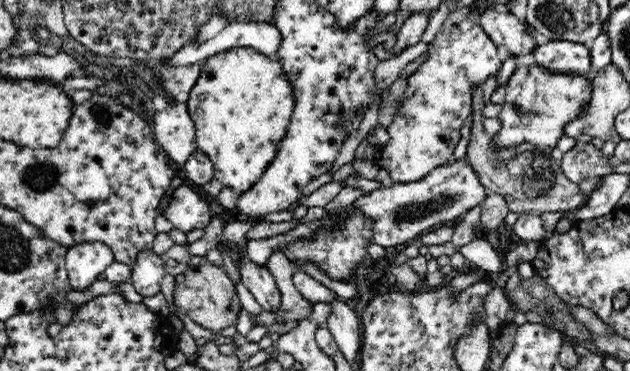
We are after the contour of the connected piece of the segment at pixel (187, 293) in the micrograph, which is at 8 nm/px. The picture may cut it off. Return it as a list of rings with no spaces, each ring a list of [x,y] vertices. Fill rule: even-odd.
[[[191,256],[188,268],[184,272],[184,282],[174,290],[174,304],[177,312],[186,314],[194,322],[212,332],[227,330],[237,321],[242,305],[232,279],[222,267],[212,264],[206,256]]]

